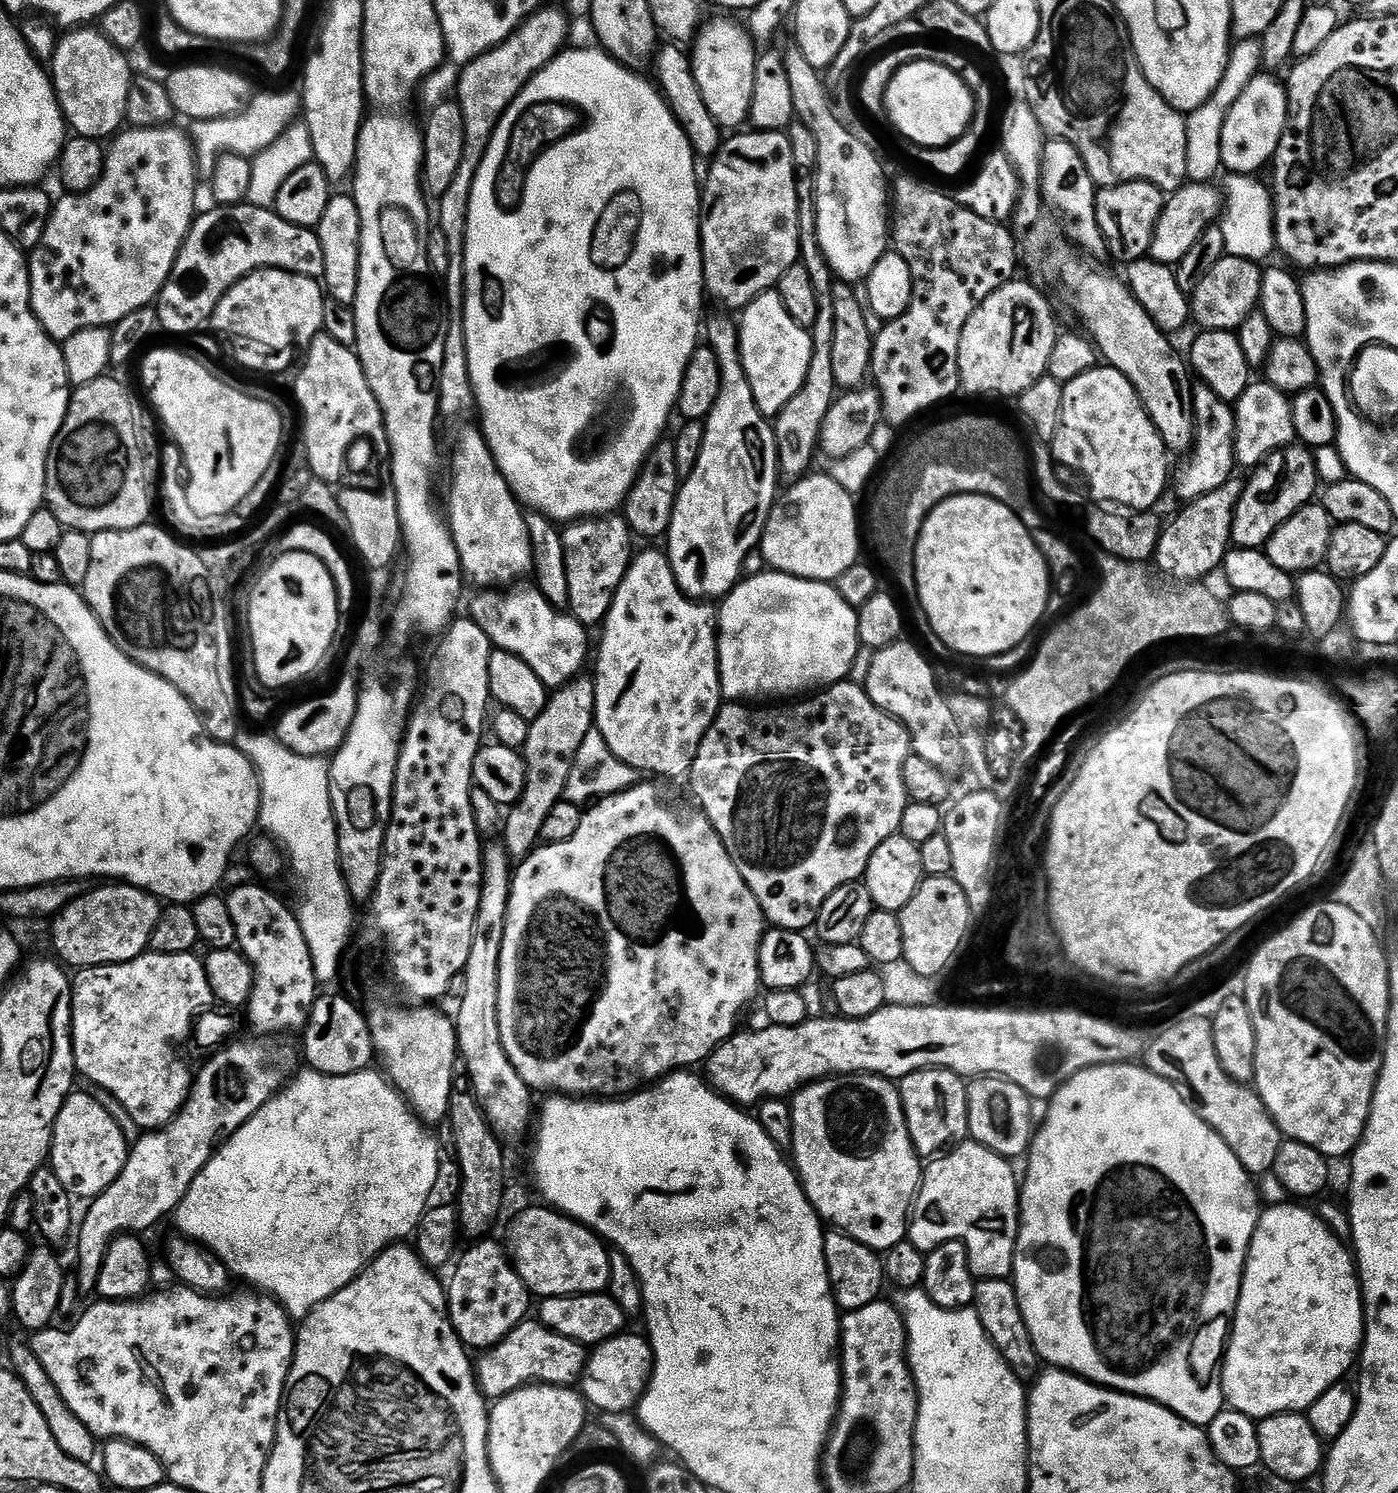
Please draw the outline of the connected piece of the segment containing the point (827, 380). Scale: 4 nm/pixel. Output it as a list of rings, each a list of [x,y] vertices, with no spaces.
[[[802,194],[799,198],[799,246],[800,262],[810,273],[810,280],[814,283],[814,294],[818,301],[818,318],[811,328],[812,356],[810,370],[807,372],[806,382],[802,390],[786,402],[776,417],[774,427],[776,429],[776,462],[781,477],[792,476],[800,478],[809,471],[812,459],[818,456],[820,447],[820,431],[822,422],[830,410],[832,401],[838,395],[833,366],[831,365],[831,351],[834,338],[834,302],[832,286],[834,277],[831,268],[825,261],[821,252],[821,246],[817,238],[817,198],[814,194]]]

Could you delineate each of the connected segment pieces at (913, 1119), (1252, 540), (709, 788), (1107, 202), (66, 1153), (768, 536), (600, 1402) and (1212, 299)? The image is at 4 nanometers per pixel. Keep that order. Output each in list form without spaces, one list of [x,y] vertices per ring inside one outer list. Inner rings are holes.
[[[923,1068],[920,1072],[904,1077],[898,1087],[910,1138],[921,1157],[935,1157],[969,1139],[968,1084],[965,1077],[945,1068]]]
[[[1289,446],[1287,448],[1276,448],[1268,456],[1265,456],[1264,459],[1261,460],[1259,464],[1255,465],[1255,467],[1251,469],[1252,477],[1250,477],[1249,480],[1245,479],[1243,481],[1244,489],[1242,490],[1240,497],[1236,502],[1236,509],[1232,514],[1231,543],[1235,545],[1235,547],[1263,549],[1265,545],[1267,545],[1268,540],[1272,537],[1274,530],[1276,530],[1278,526],[1282,524],[1282,522],[1286,522],[1289,518],[1291,518],[1292,515],[1295,514],[1299,508],[1305,508],[1307,504],[1313,503],[1314,497],[1317,495],[1318,492],[1318,484],[1316,488],[1316,460],[1311,455],[1315,456],[1311,451],[1309,451],[1307,447],[1304,446]]]
[[[852,683],[834,684],[799,702],[788,702],[783,706],[749,706],[744,702],[725,703],[714,718],[710,730],[706,730],[698,746],[698,754],[692,763],[690,781],[692,780],[692,792],[700,803],[699,811],[712,823],[714,830],[722,838],[734,866],[738,866],[738,874],[742,874],[754,898],[758,898],[765,921],[773,928],[807,933],[815,925],[826,898],[830,898],[830,894],[834,894],[834,890],[842,886],[857,883],[870,862],[870,854],[874,854],[874,850],[878,850],[878,846],[882,846],[886,838],[899,833],[902,814],[910,803],[906,782],[903,780],[903,766],[908,756],[913,755],[912,735],[908,733],[902,721],[895,720],[888,712],[882,711],[859,683]],[[848,823],[856,827],[856,837],[852,841],[840,837],[840,831]]]
[[[1130,180],[1125,184],[1119,184],[1113,188],[1100,188],[1096,194],[1096,221],[1098,230],[1102,230],[1102,238],[1108,247],[1108,256],[1111,259],[1127,262],[1129,260],[1143,260],[1152,251],[1152,239],[1154,230],[1158,226],[1160,215],[1156,212],[1156,196],[1161,192],[1158,186],[1154,186],[1145,180]]]
[[[73,1091],[52,1127],[50,1167],[56,1172],[62,1186],[76,1198],[101,1196],[122,1174],[129,1151],[130,1140],[124,1137],[111,1110],[102,1101],[95,1100],[90,1093]]]
[[[831,474],[805,475],[788,493],[781,495],[760,535],[758,551],[773,572],[785,572],[803,580],[835,582],[861,559],[862,524],[856,521],[853,493],[842,490]]]
[[[619,1334],[591,1349],[582,1377],[582,1395],[589,1405],[601,1413],[628,1412],[635,1409],[644,1397],[652,1377],[654,1357],[652,1345],[643,1335]]]
[[[1227,254],[1221,257],[1221,260],[1209,266],[1208,273],[1197,282],[1196,289],[1190,292],[1190,316],[1201,324],[1201,329],[1236,332],[1257,311],[1262,288],[1262,268],[1254,260]]]

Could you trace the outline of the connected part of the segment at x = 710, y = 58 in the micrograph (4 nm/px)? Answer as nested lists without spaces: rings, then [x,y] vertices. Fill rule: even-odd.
[[[720,14],[717,20],[705,19],[701,23],[691,45],[693,48],[690,48],[690,59],[694,82],[698,82],[698,90],[702,90],[702,102],[706,102],[706,110],[710,110],[714,122],[718,122],[724,130],[740,130],[749,123],[750,106],[754,102],[758,46],[741,21],[739,24],[724,16],[727,15]]]

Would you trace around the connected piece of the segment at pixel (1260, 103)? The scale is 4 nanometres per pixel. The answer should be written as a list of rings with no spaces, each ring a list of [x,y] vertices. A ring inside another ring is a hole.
[[[1257,74],[1230,106],[1221,130],[1220,163],[1232,174],[1256,174],[1276,155],[1288,127],[1288,93],[1272,74]]]

